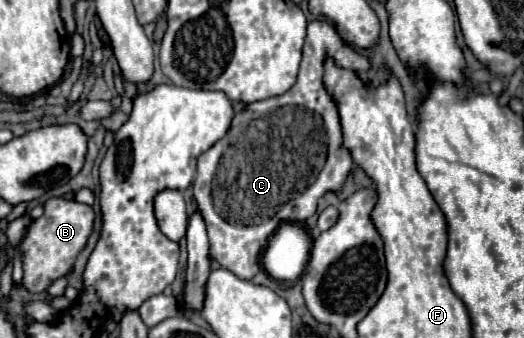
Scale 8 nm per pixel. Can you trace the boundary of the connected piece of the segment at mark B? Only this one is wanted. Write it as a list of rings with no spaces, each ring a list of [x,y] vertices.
[[[50,198],[44,204],[44,214],[38,220],[32,220],[28,234],[20,244],[22,262],[24,262],[24,288],[30,292],[44,292],[52,280],[62,278],[72,266],[76,256],[86,246],[86,240],[92,232],[94,210],[78,200]]]

